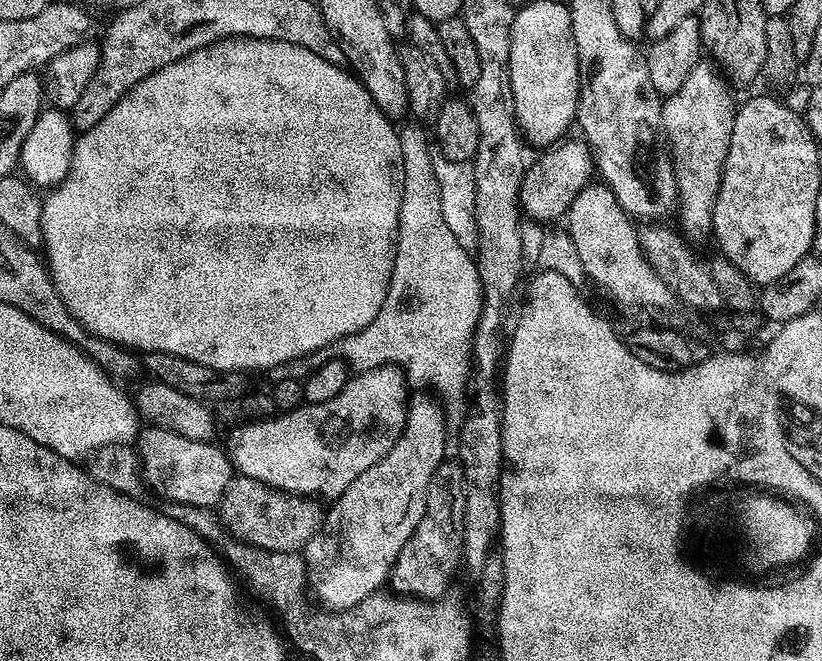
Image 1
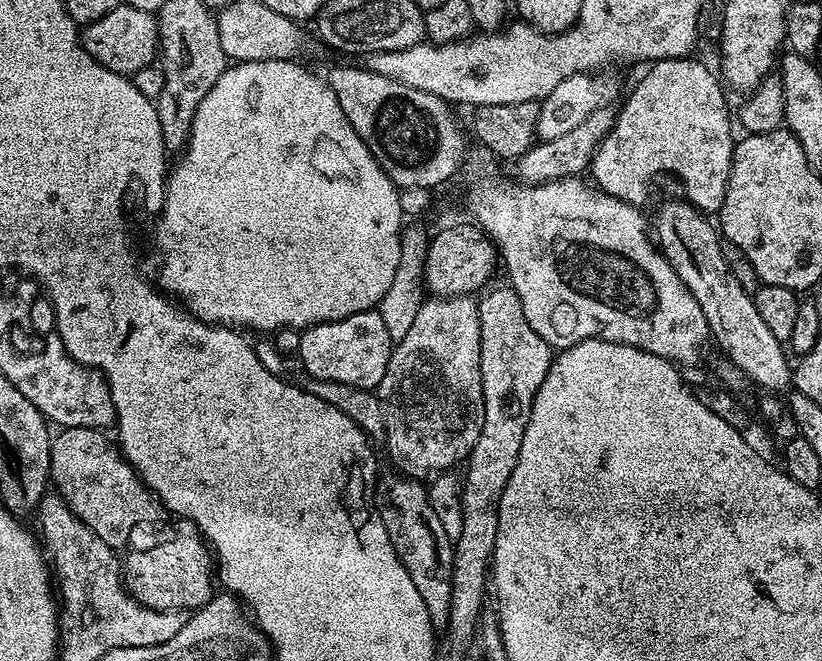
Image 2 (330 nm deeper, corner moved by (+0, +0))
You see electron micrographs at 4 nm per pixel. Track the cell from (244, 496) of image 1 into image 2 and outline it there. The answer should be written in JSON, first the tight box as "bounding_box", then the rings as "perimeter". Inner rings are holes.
{"bounding_box":[122,519,214,611],"perimeter":[[[181,519],[179,523],[180,529],[173,536],[158,541],[153,548],[144,548],[141,552],[132,552],[128,557],[123,557],[122,576],[126,581],[127,592],[138,603],[148,608],[156,608],[158,611],[195,610],[204,607],[214,595],[214,589],[212,589],[214,576],[210,571],[210,549],[191,520]]]}

